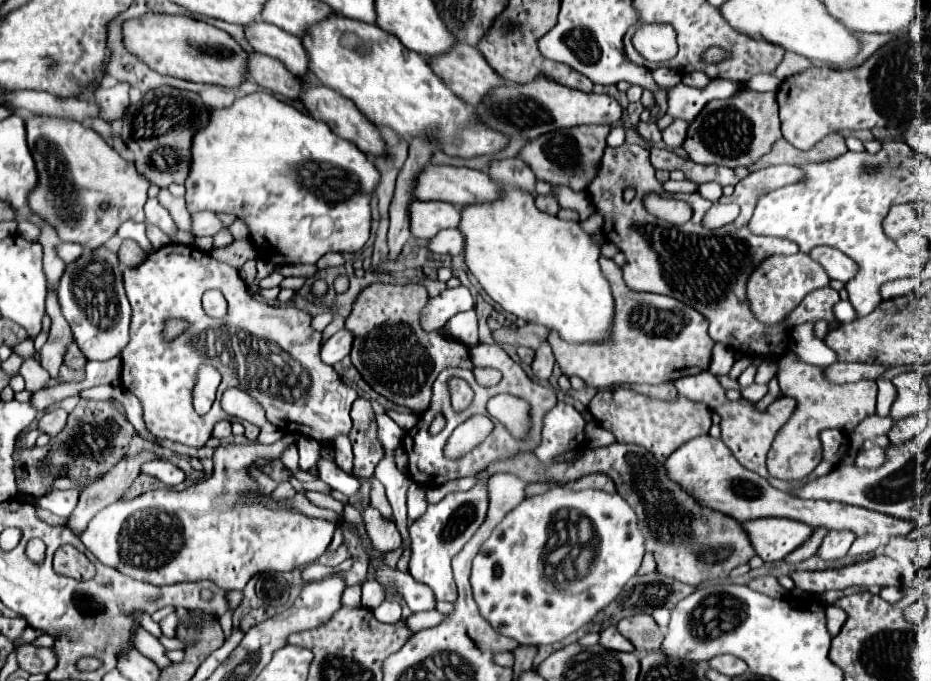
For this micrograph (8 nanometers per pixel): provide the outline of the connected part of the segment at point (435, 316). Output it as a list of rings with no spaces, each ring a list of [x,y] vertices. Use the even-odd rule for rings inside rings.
[[[459,285],[455,289],[445,289],[439,297],[433,297],[429,301],[429,305],[425,307],[425,311],[421,315],[423,327],[427,331],[439,329],[447,323],[447,319],[451,315],[455,315],[459,311],[469,311],[469,309],[473,309],[473,305],[475,305],[475,299],[467,287]]]

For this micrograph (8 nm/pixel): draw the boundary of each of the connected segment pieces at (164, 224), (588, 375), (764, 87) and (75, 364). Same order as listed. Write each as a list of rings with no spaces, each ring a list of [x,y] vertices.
[[[151,199],[151,201],[145,203],[145,215],[147,215],[147,223],[157,225],[159,229],[163,229],[165,235],[171,237],[171,235],[175,233],[177,227],[175,227],[175,223],[173,223],[169,211],[167,211],[165,207],[161,207],[157,199]]]
[[[601,257],[601,269],[611,283],[617,319],[613,323],[613,345],[569,345],[551,331],[549,345],[555,361],[567,377],[581,377],[587,387],[605,389],[623,383],[647,383],[659,385],[667,379],[675,379],[681,369],[697,365],[699,371],[707,371],[711,361],[711,341],[707,333],[707,321],[689,305],[653,293],[639,293],[625,285],[621,267],[607,257]]]
[[[765,73],[765,75],[753,75],[747,85],[751,89],[757,89],[757,91],[777,91],[777,87],[781,85],[781,79],[775,77],[775,73]]]
[[[71,343],[69,349],[67,349],[67,355],[65,355],[65,363],[67,363],[71,369],[85,369],[87,359],[85,359],[85,355],[77,349],[77,345]]]

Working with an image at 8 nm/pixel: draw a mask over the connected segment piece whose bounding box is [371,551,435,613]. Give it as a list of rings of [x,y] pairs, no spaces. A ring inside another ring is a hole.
[[[371,551],[371,563],[377,565],[377,581],[379,583],[395,583],[399,593],[403,595],[403,599],[407,601],[407,605],[413,613],[429,611],[435,607],[435,595],[431,593],[431,589],[427,585],[415,581],[409,573],[381,565],[379,557],[381,557],[381,553]]]

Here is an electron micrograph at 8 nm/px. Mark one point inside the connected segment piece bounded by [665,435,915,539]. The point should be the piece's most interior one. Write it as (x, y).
(705, 466)

